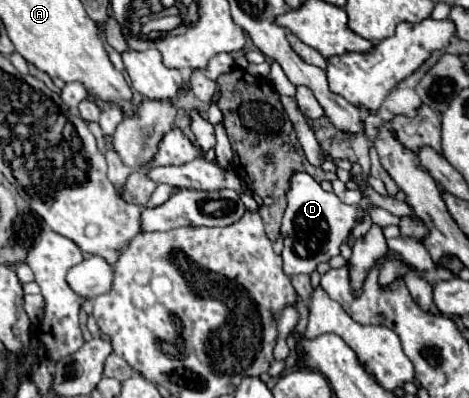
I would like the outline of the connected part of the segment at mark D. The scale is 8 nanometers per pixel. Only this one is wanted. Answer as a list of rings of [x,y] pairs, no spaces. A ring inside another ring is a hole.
[[[294,171],[290,175],[290,189],[286,191],[286,211],[282,217],[282,239],[284,239],[284,273],[298,275],[298,273],[312,273],[318,263],[330,261],[334,255],[340,253],[342,241],[350,237],[356,221],[364,217],[360,205],[346,205],[334,193],[328,193],[320,187],[320,183],[304,173]]]

